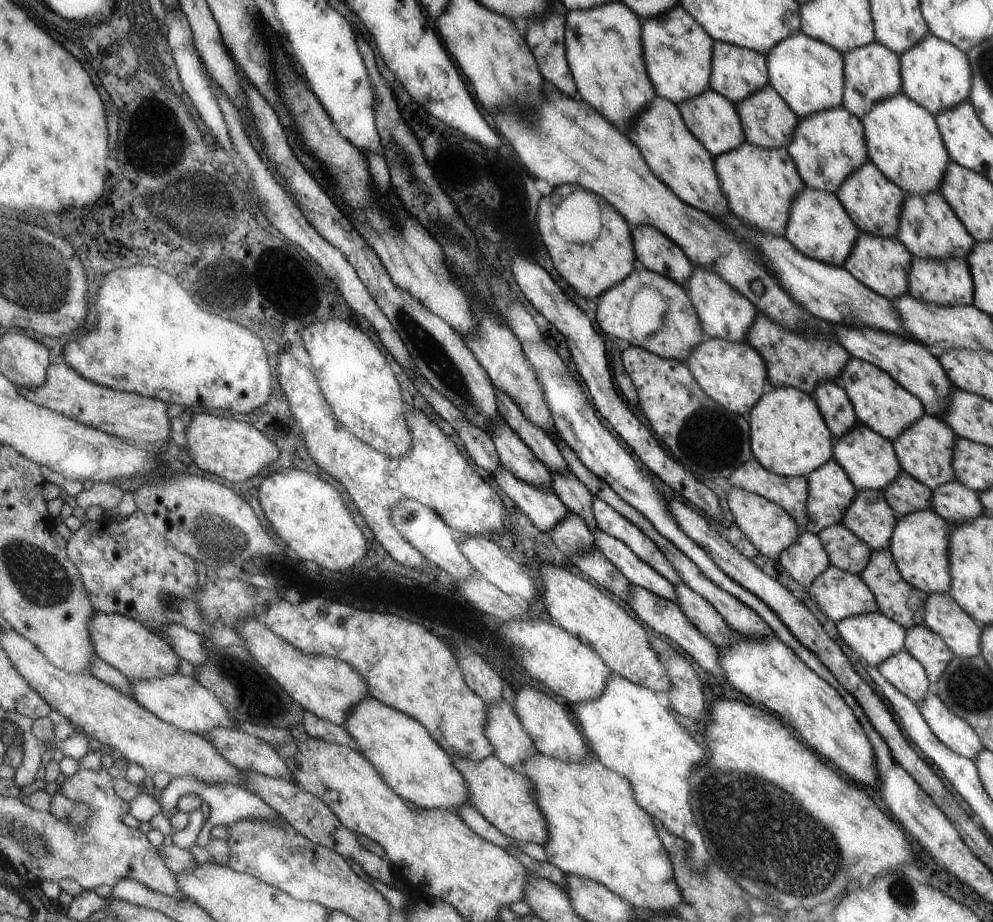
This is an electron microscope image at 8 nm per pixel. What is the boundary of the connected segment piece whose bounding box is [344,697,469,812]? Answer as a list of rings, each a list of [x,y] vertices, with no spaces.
[[[366,697],[351,710],[351,714],[345,720],[344,728],[356,741],[357,750],[375,765],[380,776],[387,781],[387,785],[404,800],[410,800],[423,809],[446,809],[454,812],[459,806],[469,803],[467,782],[463,773],[455,767],[449,754],[419,720],[385,705],[374,697]]]

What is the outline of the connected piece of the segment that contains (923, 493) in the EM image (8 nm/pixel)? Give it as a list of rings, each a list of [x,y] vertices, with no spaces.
[[[904,470],[901,471],[899,478],[882,492],[898,517],[932,508],[931,488]]]

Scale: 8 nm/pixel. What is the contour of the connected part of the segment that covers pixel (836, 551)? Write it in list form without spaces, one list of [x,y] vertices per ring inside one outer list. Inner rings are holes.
[[[844,523],[823,528],[817,535],[827,549],[831,564],[839,569],[860,575],[871,562],[874,550]]]

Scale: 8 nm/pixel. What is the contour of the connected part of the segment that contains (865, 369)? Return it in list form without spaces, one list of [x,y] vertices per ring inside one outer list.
[[[852,357],[844,372],[835,380],[837,385],[846,389],[859,422],[885,436],[888,440],[898,439],[926,414],[923,401],[919,397],[908,392],[908,389],[905,389],[884,369],[862,359]]]

